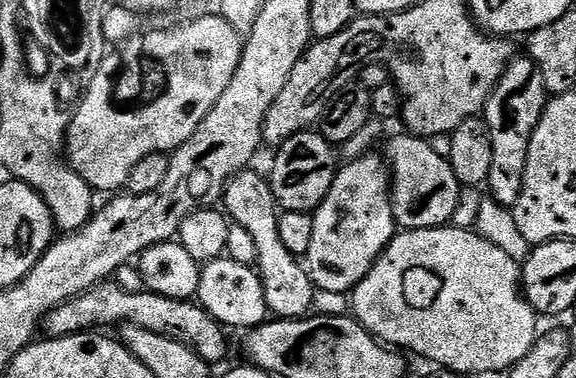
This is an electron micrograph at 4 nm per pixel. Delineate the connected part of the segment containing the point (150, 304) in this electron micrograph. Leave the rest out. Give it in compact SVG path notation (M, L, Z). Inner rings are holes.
M115 282L98 284L90 291L62 302L50 315L44 317L42 332L45 337L60 340L63 336L76 336L79 332L108 330L111 324L142 326L142 330L150 330L150 334L170 338L194 349L202 359L209 362L222 359L228 352L229 333L199 303L166 298L147 290L127 292Z

